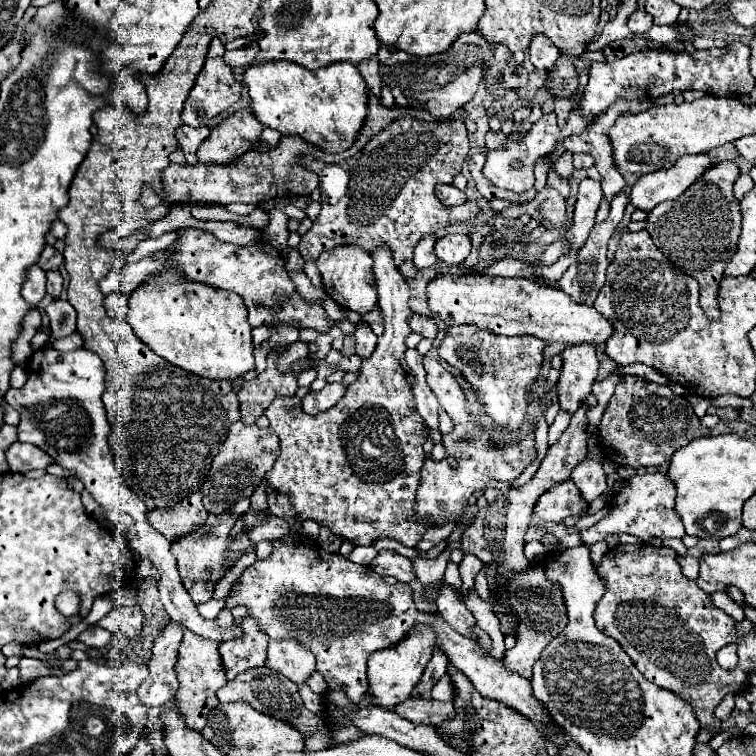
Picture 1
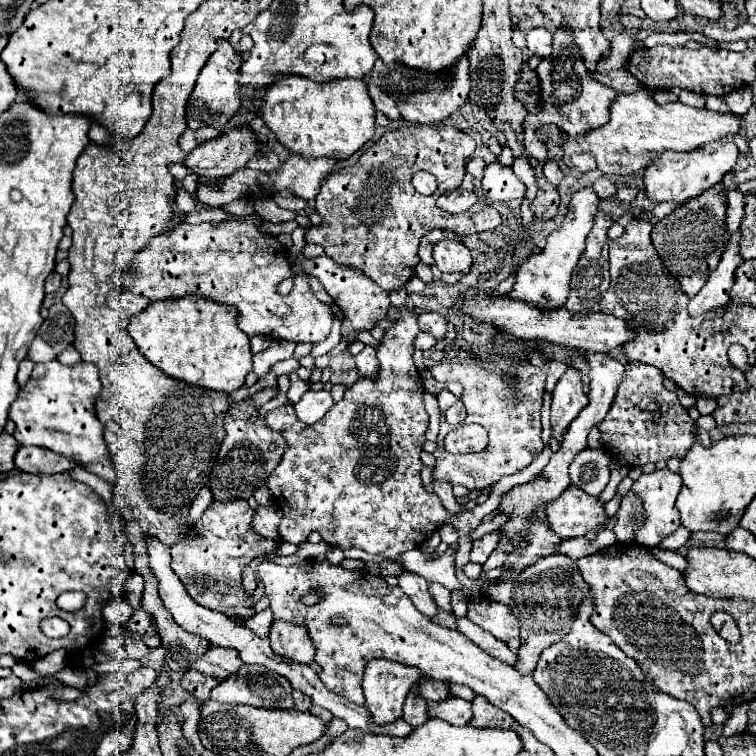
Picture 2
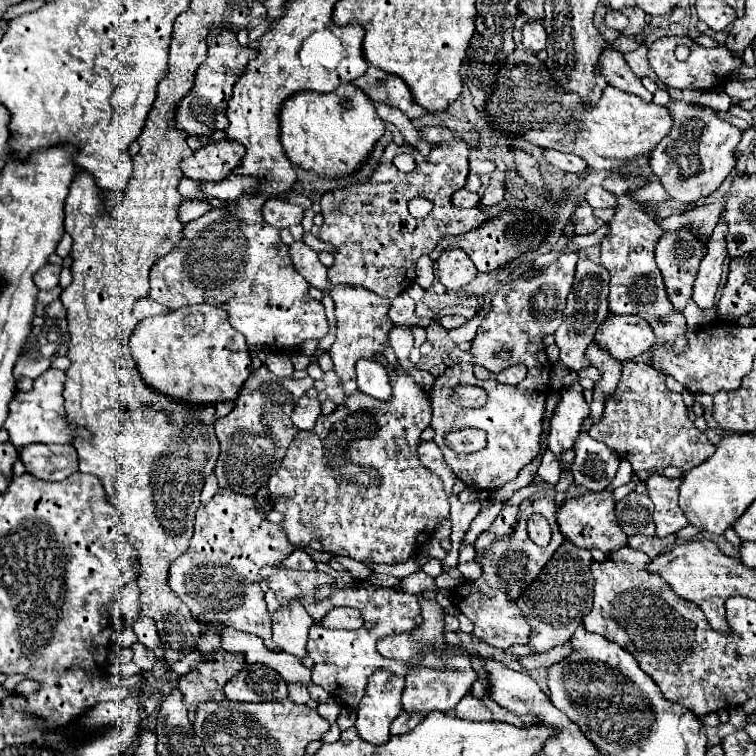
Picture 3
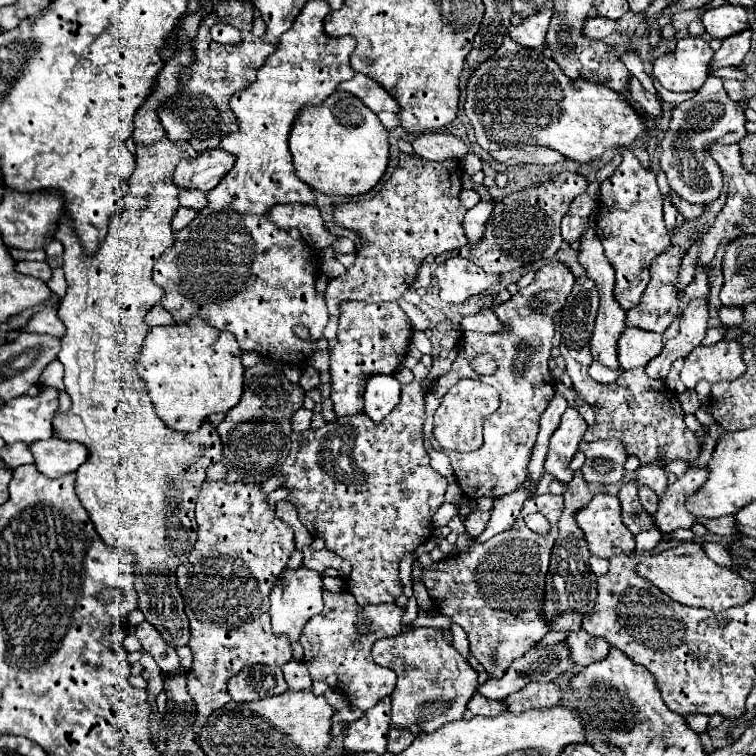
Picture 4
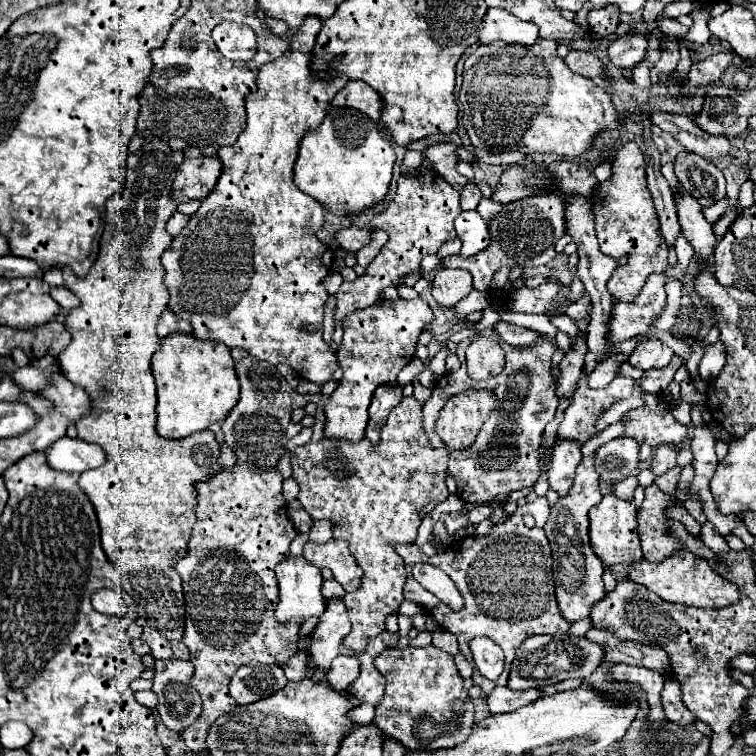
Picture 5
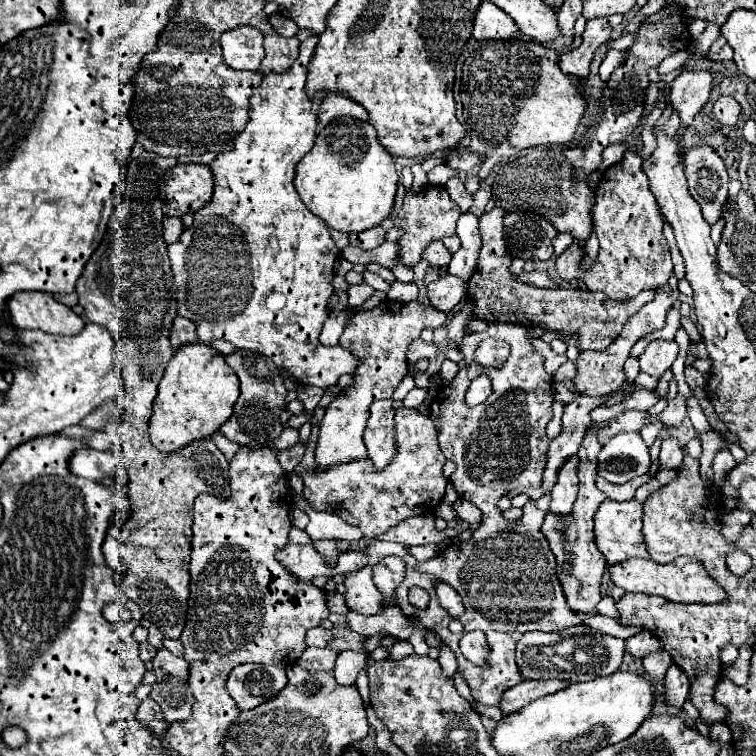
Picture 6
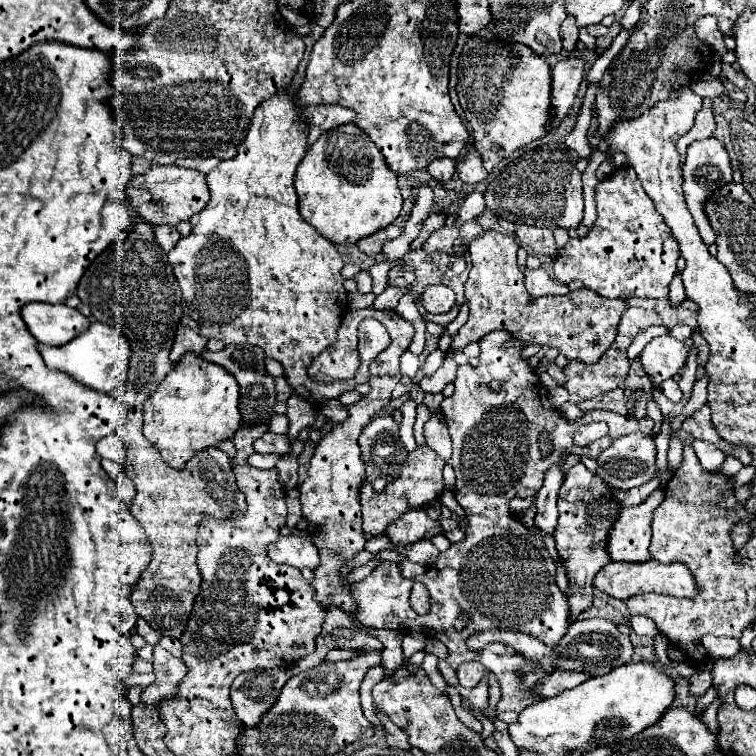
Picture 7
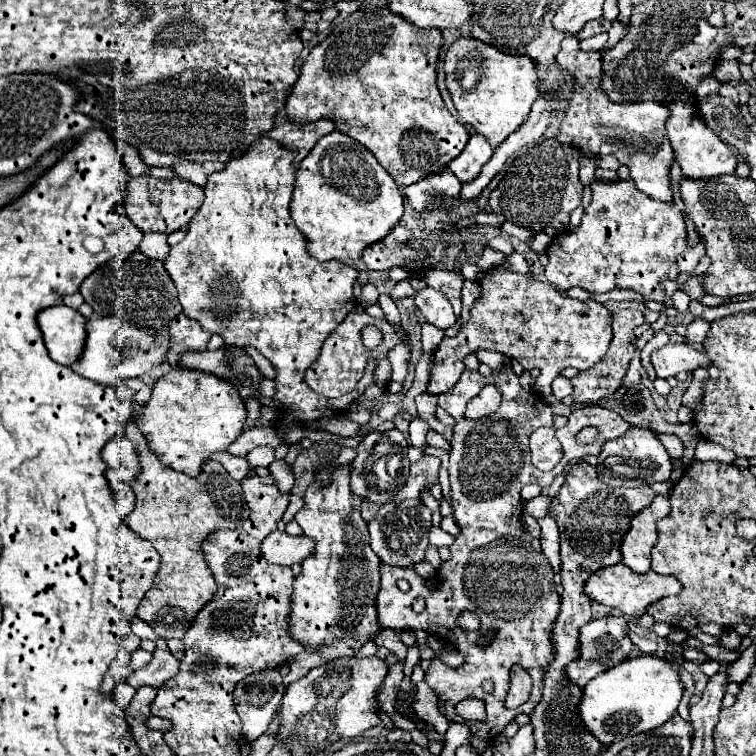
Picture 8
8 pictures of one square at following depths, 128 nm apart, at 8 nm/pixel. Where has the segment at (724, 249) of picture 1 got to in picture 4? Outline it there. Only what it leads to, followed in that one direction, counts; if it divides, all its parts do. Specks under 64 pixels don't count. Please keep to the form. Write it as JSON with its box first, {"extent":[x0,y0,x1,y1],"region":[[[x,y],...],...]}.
{"extent":[626,246,684,334],"region":[[[670,246],[668,252],[664,252],[664,256],[658,256],[652,266],[650,266],[650,282],[638,302],[638,306],[630,308],[626,312],[626,326],[634,326],[640,330],[648,330],[648,332],[658,332],[662,334],[678,316],[678,294],[676,294],[676,276],[680,270],[680,262],[684,258],[684,252],[676,246]]]}

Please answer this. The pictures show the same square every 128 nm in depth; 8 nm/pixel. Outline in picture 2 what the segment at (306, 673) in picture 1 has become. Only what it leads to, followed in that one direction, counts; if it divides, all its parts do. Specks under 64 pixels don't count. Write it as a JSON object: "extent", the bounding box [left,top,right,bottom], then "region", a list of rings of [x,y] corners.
{"extent":[268,620,314,664],"region":[[[274,620],[268,638],[272,642],[272,650],[288,660],[296,660],[298,664],[310,664],[314,660],[314,646],[304,624]]]}

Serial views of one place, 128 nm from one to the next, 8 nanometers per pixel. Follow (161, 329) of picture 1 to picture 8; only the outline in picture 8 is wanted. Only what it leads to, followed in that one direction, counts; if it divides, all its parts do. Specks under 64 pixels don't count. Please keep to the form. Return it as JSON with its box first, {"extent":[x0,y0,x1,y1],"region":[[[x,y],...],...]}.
{"extent":[134,368,246,478],"region":[[[172,368],[172,372],[168,372],[156,380],[156,384],[152,388],[152,398],[146,402],[142,412],[136,416],[134,424],[146,438],[150,452],[156,454],[162,464],[166,464],[168,468],[178,470],[186,476],[196,478],[202,472],[202,464],[214,452],[226,452],[228,446],[242,434],[242,430],[246,426],[246,406],[230,382],[220,380],[206,372]]]}

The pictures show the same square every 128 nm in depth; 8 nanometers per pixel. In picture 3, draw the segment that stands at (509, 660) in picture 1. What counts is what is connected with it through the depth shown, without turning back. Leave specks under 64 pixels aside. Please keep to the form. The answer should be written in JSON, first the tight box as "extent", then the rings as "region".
{"extent":[518,542,594,652],"region":[[[564,542],[554,552],[552,560],[542,568],[530,590],[526,590],[522,598],[518,598],[518,606],[524,618],[532,624],[532,640],[528,642],[528,646],[534,652],[544,652],[568,642],[576,628],[582,624],[582,618],[588,614],[588,610],[592,610],[594,578],[590,564],[590,550],[576,548],[572,542]]]}

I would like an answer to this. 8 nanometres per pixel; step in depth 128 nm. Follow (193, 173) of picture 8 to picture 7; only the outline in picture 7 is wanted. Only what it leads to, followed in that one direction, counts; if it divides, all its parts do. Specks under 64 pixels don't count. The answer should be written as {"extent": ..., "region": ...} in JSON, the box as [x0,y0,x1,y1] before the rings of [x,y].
{"extent":[176,157,221,175],"region":[[[216,157],[202,158],[202,160],[192,160],[192,158],[186,158],[186,160],[178,160],[176,164],[178,166],[184,166],[184,168],[192,168],[192,170],[200,170],[202,174],[207,175],[214,166],[218,166],[221,160]]]}

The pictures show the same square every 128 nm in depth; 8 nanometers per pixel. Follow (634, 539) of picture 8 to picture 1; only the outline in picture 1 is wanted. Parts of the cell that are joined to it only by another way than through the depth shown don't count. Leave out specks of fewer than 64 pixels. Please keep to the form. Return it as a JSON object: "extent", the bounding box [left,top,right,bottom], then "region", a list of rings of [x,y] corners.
{"extent":[534,480,588,524],"region":[[[566,480],[540,496],[534,514],[544,522],[562,524],[568,516],[584,514],[586,510],[588,510],[588,502],[582,498],[576,484],[572,480]]]}

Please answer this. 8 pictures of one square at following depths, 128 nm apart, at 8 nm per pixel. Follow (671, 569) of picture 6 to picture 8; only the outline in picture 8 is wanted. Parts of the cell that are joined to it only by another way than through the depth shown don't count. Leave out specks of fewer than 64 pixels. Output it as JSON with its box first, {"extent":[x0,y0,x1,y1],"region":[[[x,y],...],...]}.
{"extent":[584,564,680,618],"region":[[[616,564],[616,566],[606,566],[600,568],[598,572],[594,572],[586,584],[584,584],[584,594],[598,604],[616,608],[628,616],[640,618],[646,614],[646,608],[650,604],[654,604],[660,598],[672,596],[680,592],[680,582],[674,576],[660,576],[656,572],[648,572],[648,574],[636,574],[634,570],[630,570],[626,564]]]}

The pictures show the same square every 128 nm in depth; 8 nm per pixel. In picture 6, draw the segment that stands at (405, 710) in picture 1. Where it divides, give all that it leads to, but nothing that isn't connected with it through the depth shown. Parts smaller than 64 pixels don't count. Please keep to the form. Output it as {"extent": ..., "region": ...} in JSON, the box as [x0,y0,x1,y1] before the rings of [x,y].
{"extent":[500,680,568,714],"region":[[[524,680],[520,684],[516,684],[514,688],[510,688],[508,692],[504,692],[504,700],[500,702],[500,710],[504,714],[512,714],[518,712],[520,708],[524,708],[526,704],[530,704],[536,698],[554,694],[558,690],[562,690],[564,686],[568,686],[566,680]]]}

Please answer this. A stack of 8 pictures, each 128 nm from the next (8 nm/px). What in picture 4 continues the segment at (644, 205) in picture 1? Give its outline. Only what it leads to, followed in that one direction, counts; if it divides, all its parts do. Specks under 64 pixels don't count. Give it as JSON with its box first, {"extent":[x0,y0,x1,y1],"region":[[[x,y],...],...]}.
{"extent":[660,76,746,204],"region":[[[708,76],[702,88],[696,92],[692,100],[678,104],[672,110],[670,128],[664,132],[660,142],[660,168],[666,172],[670,188],[680,194],[684,200],[692,204],[712,204],[722,192],[722,172],[704,152],[708,144],[734,144],[746,136],[746,114],[742,102],[734,102],[728,98],[722,88],[722,80],[716,76]]]}

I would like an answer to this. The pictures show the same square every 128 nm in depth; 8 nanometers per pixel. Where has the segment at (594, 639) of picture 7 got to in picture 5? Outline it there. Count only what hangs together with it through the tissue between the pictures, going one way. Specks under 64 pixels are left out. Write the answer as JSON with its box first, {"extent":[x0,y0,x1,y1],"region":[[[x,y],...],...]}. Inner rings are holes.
{"extent":[470,634,604,690],"region":[[[538,634],[524,640],[524,644],[518,648],[518,656],[512,662],[512,674],[508,680],[508,688],[512,690],[524,690],[524,688],[540,688],[548,684],[558,684],[568,678],[588,678],[604,660],[604,646],[584,638],[576,636],[572,638],[566,634]],[[474,638],[470,640],[470,650],[480,674],[488,680],[498,680],[504,670],[504,654],[500,646],[490,638]]]}

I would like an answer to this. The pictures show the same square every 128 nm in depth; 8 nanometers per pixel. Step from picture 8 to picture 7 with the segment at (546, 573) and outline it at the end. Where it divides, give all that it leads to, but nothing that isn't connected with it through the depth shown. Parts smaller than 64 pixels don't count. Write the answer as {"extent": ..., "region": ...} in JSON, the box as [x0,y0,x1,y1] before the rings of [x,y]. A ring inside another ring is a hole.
{"extent":[352,332,654,720],"region":[[[492,332],[492,336],[484,336],[484,340],[480,340],[480,348],[482,348],[482,352],[480,352],[480,356],[478,356],[478,360],[480,360],[480,364],[476,366],[476,368],[458,368],[458,376],[456,376],[456,382],[454,382],[454,394],[450,396],[450,398],[444,398],[442,400],[442,414],[444,414],[444,420],[448,422],[446,426],[448,426],[448,430],[450,430],[450,436],[452,436],[452,442],[454,442],[454,452],[452,452],[452,458],[450,458],[450,464],[452,464],[452,468],[454,468],[454,472],[456,472],[456,486],[454,486],[454,498],[456,498],[456,502],[464,508],[464,512],[466,512],[466,520],[468,520],[468,528],[464,530],[464,534],[466,534],[466,538],[462,540],[462,542],[458,542],[458,544],[452,544],[446,552],[442,552],[440,556],[438,556],[438,562],[428,570],[428,572],[424,572],[422,576],[418,576],[418,578],[402,578],[400,576],[400,568],[396,566],[396,562],[382,562],[370,576],[366,576],[362,582],[358,582],[356,584],[356,592],[352,592],[354,596],[356,596],[356,600],[358,600],[358,608],[360,608],[360,616],[358,616],[358,622],[362,624],[362,626],[368,626],[368,628],[388,628],[388,630],[402,630],[402,632],[420,632],[420,634],[424,634],[424,636],[430,636],[430,638],[436,638],[436,640],[440,640],[440,642],[444,642],[446,644],[446,648],[448,648],[448,658],[446,660],[440,660],[438,662],[438,670],[440,670],[440,674],[444,676],[444,680],[446,680],[446,684],[450,684],[450,686],[454,686],[456,690],[458,690],[458,694],[462,696],[462,700],[466,700],[470,706],[472,706],[472,710],[476,712],[476,714],[482,714],[482,716],[488,716],[490,720],[494,720],[496,718],[496,714],[498,712],[508,712],[508,710],[512,710],[512,712],[516,712],[516,714],[520,714],[524,708],[528,708],[528,706],[532,706],[532,704],[536,704],[536,702],[540,702],[542,700],[542,696],[532,696],[532,688],[538,684],[538,680],[540,678],[544,678],[544,676],[548,676],[548,674],[552,674],[556,668],[542,668],[538,662],[534,664],[534,662],[530,662],[530,660],[526,660],[520,652],[516,652],[514,648],[508,648],[508,646],[504,646],[504,644],[488,644],[486,648],[482,648],[482,650],[472,650],[472,648],[468,648],[466,646],[466,640],[472,636],[472,634],[476,634],[476,632],[484,632],[484,630],[488,630],[488,628],[512,628],[512,630],[518,630],[518,632],[522,632],[522,634],[528,634],[528,636],[534,636],[534,638],[538,638],[538,640],[542,640],[544,644],[548,644],[550,648],[556,648],[556,644],[562,640],[562,636],[566,634],[566,630],[568,630],[568,626],[570,626],[570,622],[568,622],[568,598],[560,592],[560,588],[556,586],[556,580],[554,580],[554,576],[556,576],[556,566],[554,566],[554,560],[550,558],[550,554],[548,554],[548,550],[544,548],[544,540],[539,534],[532,534],[530,536],[530,540],[518,540],[520,538],[520,534],[524,536],[524,532],[526,532],[526,528],[518,522],[518,518],[514,516],[514,512],[510,510],[510,506],[508,506],[508,502],[516,496],[516,492],[520,490],[520,488],[534,488],[534,490],[538,490],[540,486],[542,486],[542,482],[544,482],[544,476],[546,476],[546,470],[550,470],[552,466],[556,466],[558,464],[558,460],[560,460],[560,456],[562,456],[562,452],[564,454],[578,454],[578,456],[590,456],[590,458],[598,458],[598,454],[602,452],[602,450],[606,450],[616,438],[620,438],[620,436],[626,436],[626,434],[630,434],[630,432],[644,432],[644,434],[652,434],[652,426],[654,426],[654,422],[650,420],[650,418],[642,418],[642,420],[636,420],[636,418],[626,418],[626,416],[620,416],[620,414],[616,414],[616,412],[610,412],[610,410],[590,410],[590,412],[586,412],[586,422],[600,422],[600,420],[604,420],[606,424],[608,424],[608,434],[604,436],[604,438],[600,438],[598,442],[594,442],[594,444],[590,444],[590,446],[586,446],[586,448],[576,448],[574,446],[574,442],[572,442],[572,436],[574,436],[574,432],[576,432],[576,428],[578,428],[578,424],[568,424],[566,422],[566,418],[558,412],[558,410],[552,410],[552,406],[550,406],[550,400],[548,400],[548,392],[540,386],[540,380],[538,380],[538,376],[534,374],[534,370],[530,370],[528,368],[528,360],[524,360],[522,356],[520,356],[520,348],[514,348],[514,346],[506,346],[506,340],[508,340],[508,334],[506,332]],[[492,378],[498,378],[500,382],[502,382],[502,390],[500,392],[490,392],[490,388],[488,388],[488,382],[492,380]],[[544,430],[548,430],[550,434],[552,434],[552,442],[554,442],[554,454],[552,456],[548,456],[548,458],[544,458],[542,454],[540,454],[540,448],[538,448],[538,436],[540,436],[540,432],[544,432]],[[414,582],[422,582],[426,588],[428,588],[428,592],[430,592],[430,612],[426,614],[426,616],[416,616],[416,614],[410,614],[410,604],[408,604],[408,598],[410,598],[410,588],[412,588],[412,584]],[[462,610],[468,610],[470,614],[472,614],[472,622],[468,624],[468,628],[466,628],[466,632],[454,632],[454,620],[456,620],[456,616],[462,612]],[[470,660],[476,660],[476,662],[480,662],[488,672],[492,672],[496,678],[498,678],[498,682],[500,682],[500,688],[502,688],[502,700],[500,700],[500,704],[498,704],[498,710],[496,710],[496,714],[488,714],[486,712],[486,708],[488,708],[488,680],[480,680],[478,682],[478,686],[476,688],[472,688],[472,690],[468,690],[468,688],[462,688],[460,684],[458,684],[458,678],[456,678],[456,670],[458,670],[458,666],[462,664],[462,662],[470,662]],[[518,670],[522,670],[522,674],[524,674],[524,678],[520,678],[518,676]]]}

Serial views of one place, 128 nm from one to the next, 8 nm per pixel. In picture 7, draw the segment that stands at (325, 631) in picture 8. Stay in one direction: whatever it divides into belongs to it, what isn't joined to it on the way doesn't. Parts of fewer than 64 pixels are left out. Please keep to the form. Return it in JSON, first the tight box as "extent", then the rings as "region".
{"extent":[300,310,414,614],"region":[[[350,310],[340,328],[338,328],[338,338],[340,338],[340,348],[356,348],[358,346],[358,324],[364,318],[378,316],[378,322],[386,326],[390,332],[392,344],[388,350],[380,352],[378,358],[370,364],[370,394],[364,396],[360,402],[348,406],[346,410],[350,412],[350,418],[342,424],[336,426],[330,434],[326,434],[318,446],[316,452],[310,460],[308,468],[308,478],[300,486],[300,502],[302,502],[302,518],[308,522],[306,530],[312,534],[312,542],[320,552],[320,566],[314,570],[312,578],[312,588],[316,592],[318,604],[326,610],[330,606],[340,608],[346,614],[356,614],[356,600],[352,598],[352,582],[344,576],[340,580],[340,568],[350,562],[358,552],[364,550],[366,536],[362,530],[362,516],[360,516],[360,484],[364,484],[364,462],[360,460],[360,446],[358,446],[358,436],[362,428],[370,422],[370,418],[380,412],[388,402],[394,386],[400,382],[400,370],[398,370],[398,358],[400,354],[410,346],[414,328],[410,322],[400,318],[392,310]]]}

